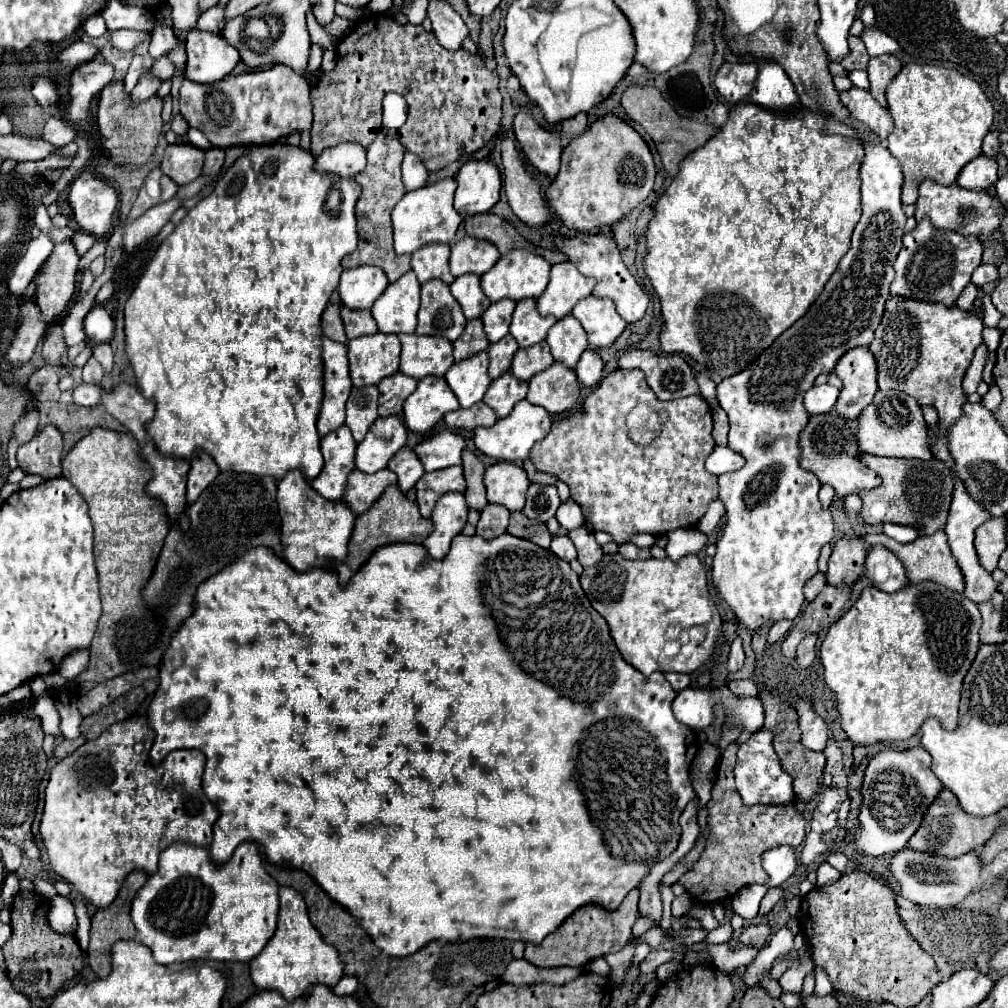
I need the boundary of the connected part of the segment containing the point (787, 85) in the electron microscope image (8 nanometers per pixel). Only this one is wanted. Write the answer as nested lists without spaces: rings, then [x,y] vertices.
[[[764,62],[760,66],[750,98],[754,104],[776,112],[788,112],[800,106],[790,78],[776,62]]]

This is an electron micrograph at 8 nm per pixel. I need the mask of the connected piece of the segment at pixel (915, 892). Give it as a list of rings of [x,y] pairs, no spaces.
[[[906,846],[898,854],[894,854],[894,858],[890,862],[890,872],[892,872],[894,884],[896,884],[898,896],[902,896],[914,904],[920,904],[920,906],[954,906],[972,890],[984,888],[984,886],[990,886],[996,882],[994,878],[980,880],[980,870],[982,870],[982,866],[980,866],[976,852],[968,852],[954,860],[948,860],[942,856],[916,852]]]

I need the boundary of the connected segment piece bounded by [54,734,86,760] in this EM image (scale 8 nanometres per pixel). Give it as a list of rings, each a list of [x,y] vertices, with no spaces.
[[[80,734],[80,736],[74,738],[74,740],[66,740],[66,738],[64,738],[64,740],[54,748],[54,756],[60,760],[60,758],[72,754],[72,750],[76,750],[78,746],[82,746],[84,742],[86,742],[86,736],[84,736],[84,734]]]

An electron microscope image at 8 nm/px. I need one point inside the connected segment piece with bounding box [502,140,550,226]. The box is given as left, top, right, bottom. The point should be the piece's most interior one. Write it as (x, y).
(523, 192)

